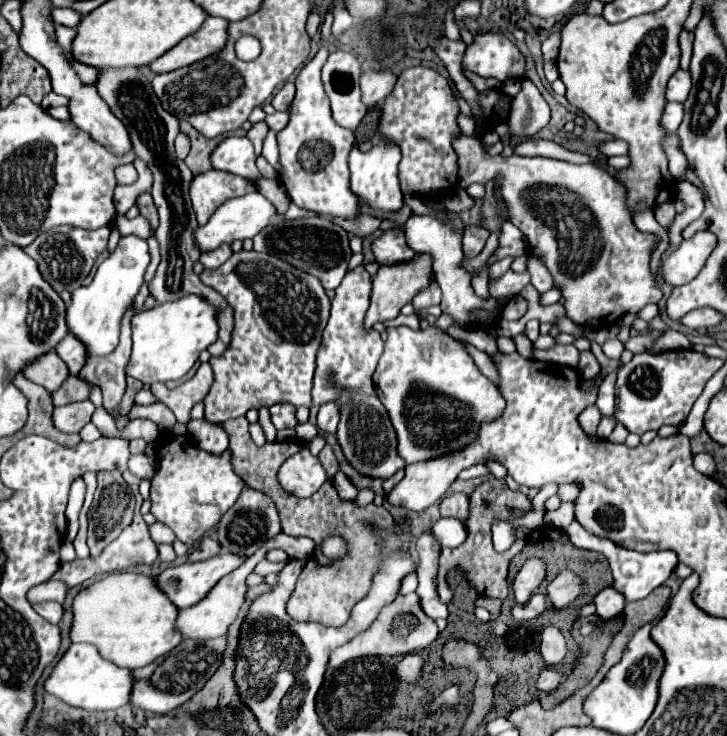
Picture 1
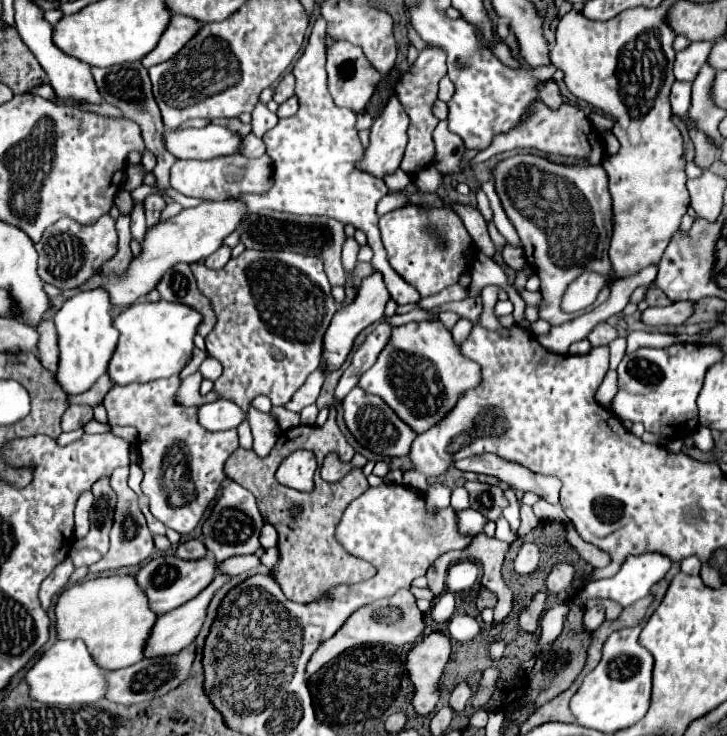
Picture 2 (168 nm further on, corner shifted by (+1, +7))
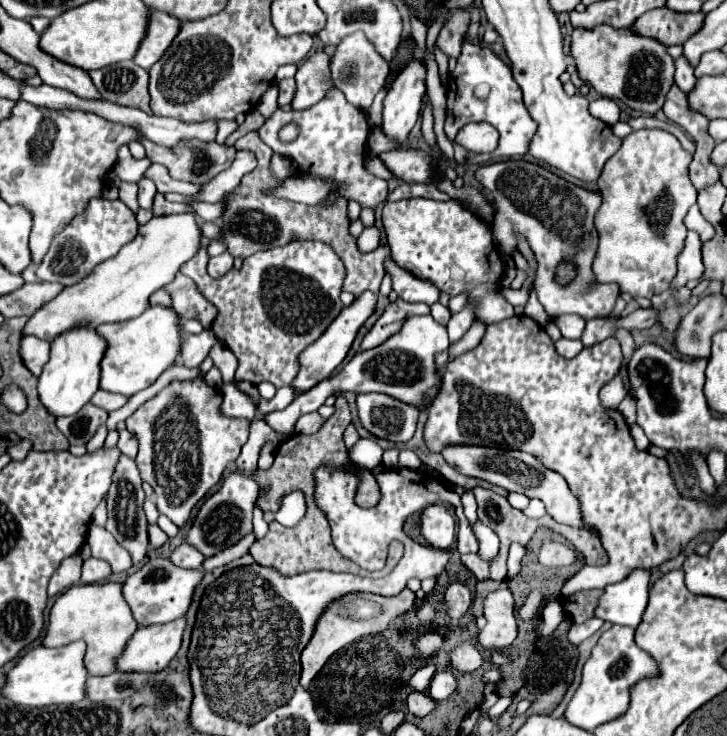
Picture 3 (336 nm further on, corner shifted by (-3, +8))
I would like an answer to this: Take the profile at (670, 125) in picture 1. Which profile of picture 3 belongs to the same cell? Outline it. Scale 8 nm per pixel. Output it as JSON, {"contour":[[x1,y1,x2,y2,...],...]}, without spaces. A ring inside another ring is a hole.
{"contour":[[681,56,675,60,675,84,687,94,687,92,693,92,695,90,695,84,697,84,697,76,693,74,693,68,687,64,687,60]]}

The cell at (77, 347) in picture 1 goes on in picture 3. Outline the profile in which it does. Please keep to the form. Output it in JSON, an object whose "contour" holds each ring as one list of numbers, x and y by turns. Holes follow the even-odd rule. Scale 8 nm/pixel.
{"contour":[[25,336,21,340,21,356,27,368,31,368,31,372,35,376,41,376,43,366,49,360,51,352,51,344,47,340,39,340,37,336]]}

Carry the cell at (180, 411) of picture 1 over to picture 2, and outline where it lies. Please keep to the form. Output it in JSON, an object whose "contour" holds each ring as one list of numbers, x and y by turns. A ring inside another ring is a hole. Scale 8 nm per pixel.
{"contour":[[207,357,207,359,203,361,203,365,201,365,201,373,203,373,203,377,205,377,205,379,215,381,215,379,219,379,219,377,221,377,223,367,221,367,221,363,219,363,217,359]]}

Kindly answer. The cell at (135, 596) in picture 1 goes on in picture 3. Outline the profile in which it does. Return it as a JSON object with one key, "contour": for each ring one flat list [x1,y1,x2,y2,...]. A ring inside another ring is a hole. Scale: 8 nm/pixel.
{"contour":[[107,582,107,584,77,584,65,590,53,604,49,612,49,626,43,644,49,648,59,648,69,644,71,640,85,640,87,654,85,666,91,676,107,676,115,670,115,660,123,654,127,640,135,634,139,624,131,616,131,608,127,608,127,600,123,600,123,584]]}

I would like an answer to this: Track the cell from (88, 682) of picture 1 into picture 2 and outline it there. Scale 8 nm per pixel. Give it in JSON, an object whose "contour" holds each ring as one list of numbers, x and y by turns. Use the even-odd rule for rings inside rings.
{"contour":[[57,641,49,647,39,661,25,673,25,683,29,685,29,697,47,705,73,705,73,703,95,703,103,699,103,689,107,687,103,681,103,671,95,665,83,641]]}

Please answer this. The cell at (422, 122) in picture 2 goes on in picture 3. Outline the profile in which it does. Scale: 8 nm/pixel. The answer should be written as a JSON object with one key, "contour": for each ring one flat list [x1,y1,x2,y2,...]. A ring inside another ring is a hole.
{"contour":[[459,10,453,14,453,18,441,28,435,46,447,56,447,58,459,58,461,42,465,38,465,30,469,26,469,12]]}

